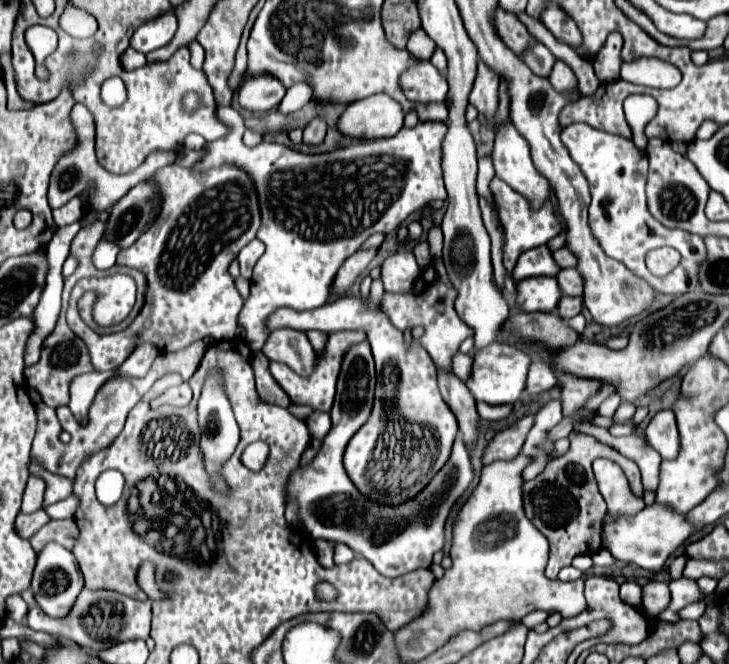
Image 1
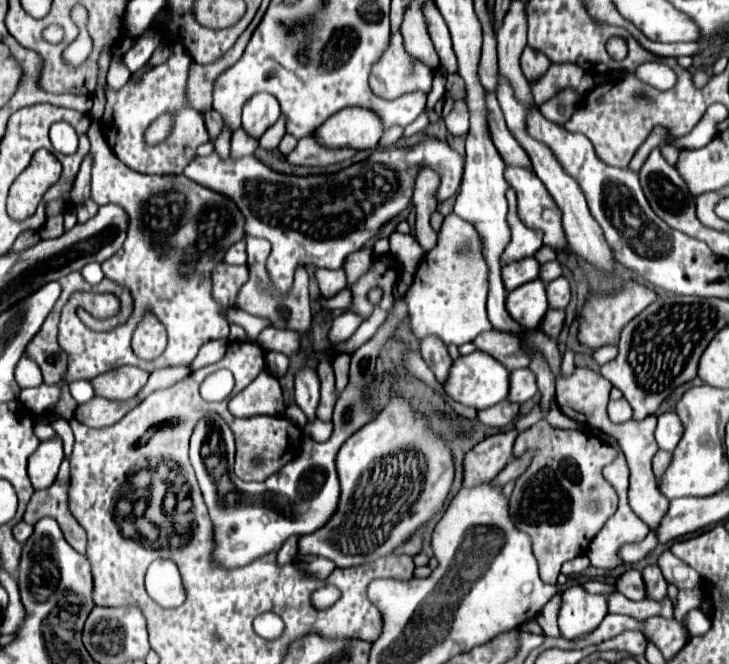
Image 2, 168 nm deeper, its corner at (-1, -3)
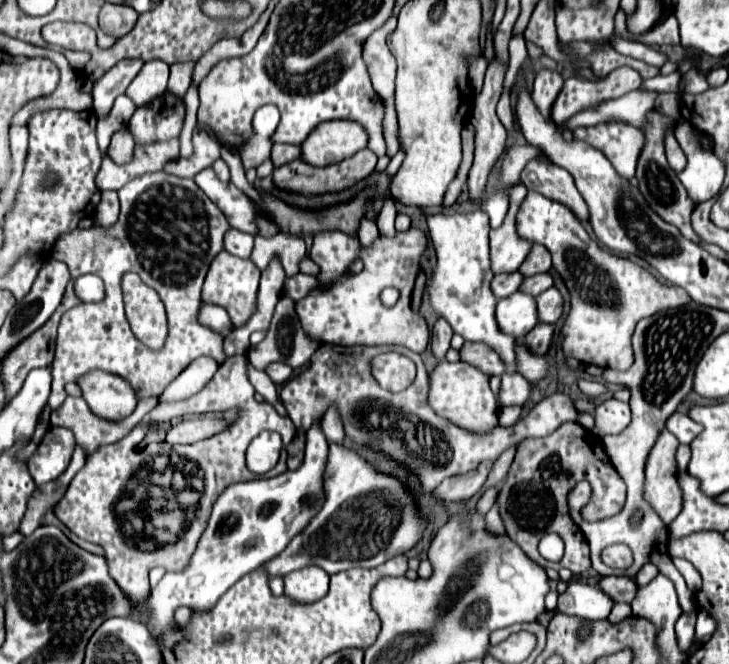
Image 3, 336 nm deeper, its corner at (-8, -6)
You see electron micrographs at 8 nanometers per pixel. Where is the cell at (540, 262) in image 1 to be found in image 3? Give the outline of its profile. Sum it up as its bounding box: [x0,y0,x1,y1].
[493,272,525,298]

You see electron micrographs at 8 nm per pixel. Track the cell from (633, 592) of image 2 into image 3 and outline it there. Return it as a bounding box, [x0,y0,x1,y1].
[599,576,637,604]

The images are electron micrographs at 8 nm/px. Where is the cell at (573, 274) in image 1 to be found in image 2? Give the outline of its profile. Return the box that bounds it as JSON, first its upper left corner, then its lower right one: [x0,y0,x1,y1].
[546,277,570,309]

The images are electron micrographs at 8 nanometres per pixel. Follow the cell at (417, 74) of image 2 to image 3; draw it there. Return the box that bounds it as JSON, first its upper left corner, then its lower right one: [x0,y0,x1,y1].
[363,14,397,98]

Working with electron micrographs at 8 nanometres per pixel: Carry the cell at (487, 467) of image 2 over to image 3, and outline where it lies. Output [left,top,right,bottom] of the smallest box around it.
[435,462,495,502]

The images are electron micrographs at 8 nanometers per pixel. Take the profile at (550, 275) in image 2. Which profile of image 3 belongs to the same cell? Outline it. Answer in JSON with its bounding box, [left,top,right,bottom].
[521,272,553,296]

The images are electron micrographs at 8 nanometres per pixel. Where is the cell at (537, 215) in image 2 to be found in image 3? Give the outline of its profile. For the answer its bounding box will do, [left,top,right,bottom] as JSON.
[517,190,691,370]

